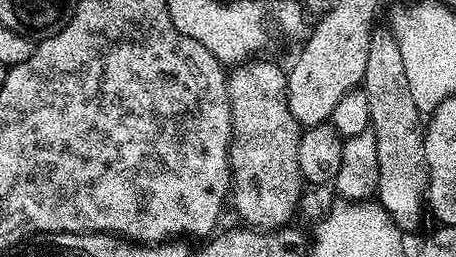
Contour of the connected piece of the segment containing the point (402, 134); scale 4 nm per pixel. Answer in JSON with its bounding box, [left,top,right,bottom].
[363,28,429,231]

